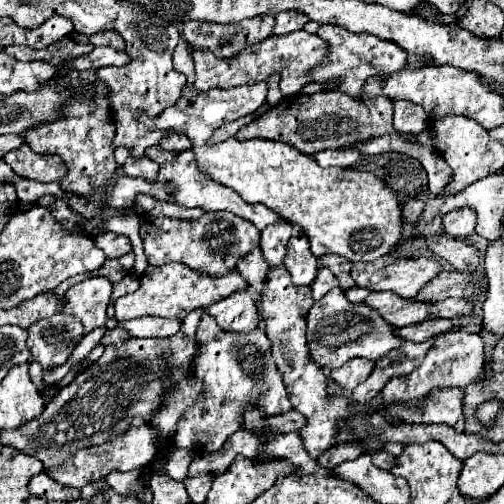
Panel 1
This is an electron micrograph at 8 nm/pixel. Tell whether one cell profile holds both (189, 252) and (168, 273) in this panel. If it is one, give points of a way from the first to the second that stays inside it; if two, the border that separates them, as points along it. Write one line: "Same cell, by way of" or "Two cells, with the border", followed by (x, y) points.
Two cells, with the border (149, 265), (162, 266), (167, 264), (167, 262), (180, 262), (189, 266), (189, 268), (193, 268), (193, 270), (197, 270), (197, 272), (207, 274)

